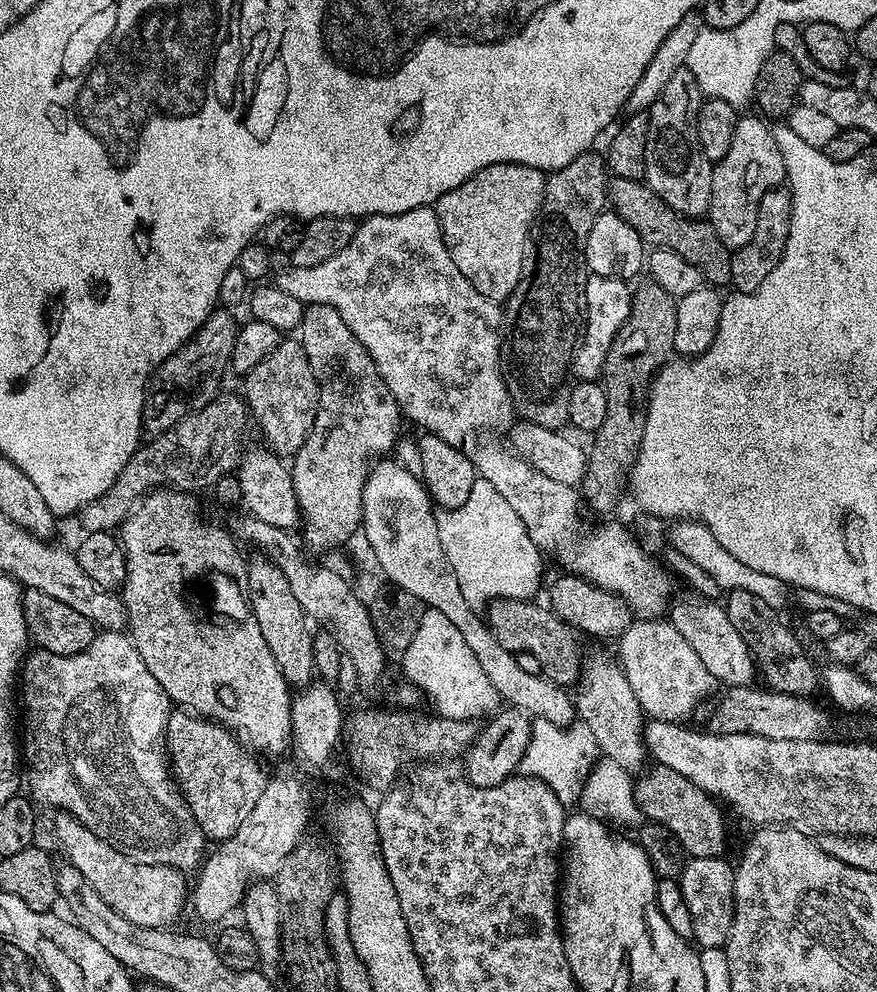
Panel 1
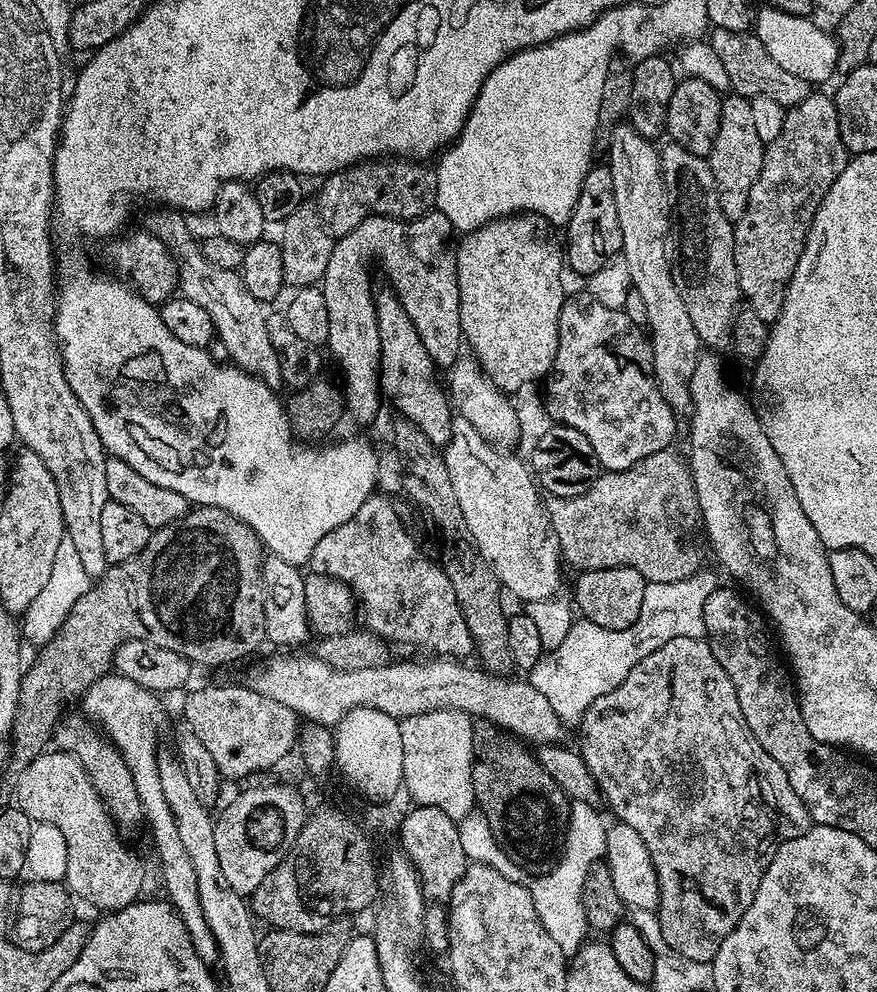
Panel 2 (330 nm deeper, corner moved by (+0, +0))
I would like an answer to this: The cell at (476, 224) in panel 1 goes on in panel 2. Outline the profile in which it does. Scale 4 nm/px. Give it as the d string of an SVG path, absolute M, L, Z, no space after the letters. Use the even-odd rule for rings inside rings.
M513 214L502 216L498 220L492 220L473 232L463 233L462 239L456 244L456 261L458 262L458 290L460 291L460 325L464 331L464 338L471 355L475 356L480 364L480 369L487 374L490 382L498 386L505 394L513 394L519 388L532 384L535 380L543 381L548 373L552 371L552 363L558 350L558 318L566 299L564 292L564 272L566 273L566 256L562 251L562 244L556 241L553 225L546 218L535 214Z

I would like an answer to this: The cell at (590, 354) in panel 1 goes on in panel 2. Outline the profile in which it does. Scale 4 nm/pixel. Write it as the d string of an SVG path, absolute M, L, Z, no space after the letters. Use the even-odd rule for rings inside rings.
M591 294L569 295L565 299L558 318L558 350L552 371L546 377L547 384L544 404L553 416L551 419L586 434L590 446L594 446L594 454L598 454L601 469L621 472L633 468L642 458L665 451L676 436L678 416L656 385L654 354L647 331L630 322L623 307L603 305Z

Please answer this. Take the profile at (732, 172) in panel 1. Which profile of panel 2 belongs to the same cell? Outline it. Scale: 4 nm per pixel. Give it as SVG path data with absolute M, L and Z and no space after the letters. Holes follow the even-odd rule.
M725 95L720 101L718 134L706 159L708 165L712 167L722 214L726 214L726 218L730 221L740 220L742 214L746 214L746 202L750 202L750 190L754 182L758 182L758 174L762 170L765 147L754 127L749 97Z

